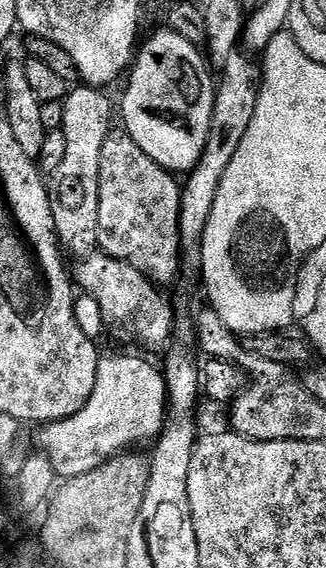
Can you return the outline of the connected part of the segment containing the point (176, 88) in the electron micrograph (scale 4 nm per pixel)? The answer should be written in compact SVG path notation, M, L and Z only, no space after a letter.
M162 27L145 45L143 42L130 66L128 90L124 93L124 102L118 105L119 116L120 113L124 116L122 127L128 132L130 139L134 139L134 143L138 143L138 147L142 147L142 151L146 151L150 159L154 159L154 163L173 175L191 173L198 159L202 159L202 151L206 151L206 139L210 139L210 123L214 119L217 86L211 71L213 72L206 64L205 54L169 27Z

